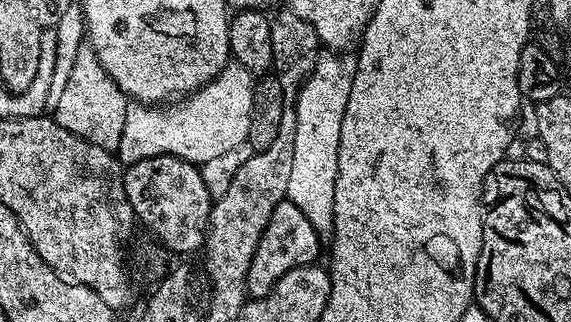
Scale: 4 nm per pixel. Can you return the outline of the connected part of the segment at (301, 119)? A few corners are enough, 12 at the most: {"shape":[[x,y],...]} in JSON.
{"shape":[[324,51],[294,106],[287,200],[332,240],[355,56]]}

